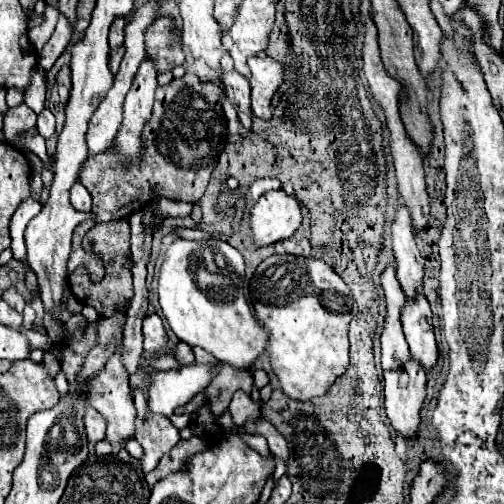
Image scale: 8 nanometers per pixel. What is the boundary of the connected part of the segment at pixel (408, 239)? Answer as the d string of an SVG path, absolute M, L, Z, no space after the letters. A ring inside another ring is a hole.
M402 204L396 208L392 232L392 250L396 258L396 276L400 280L406 296L414 296L414 290L422 286L424 276L424 258L416 246L416 232L408 208Z

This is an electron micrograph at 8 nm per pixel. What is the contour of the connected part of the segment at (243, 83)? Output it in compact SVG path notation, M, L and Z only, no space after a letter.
M224 70L222 72L222 84L224 92L228 94L230 102L234 104L240 122L246 130L250 130L252 124L252 112L250 112L250 84L248 78L238 74L236 70Z

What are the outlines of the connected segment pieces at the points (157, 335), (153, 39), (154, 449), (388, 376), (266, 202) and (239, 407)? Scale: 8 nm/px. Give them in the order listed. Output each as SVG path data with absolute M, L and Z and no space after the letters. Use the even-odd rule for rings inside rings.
M152 314L152 316L144 318L142 332L144 332L144 352L146 354L154 356L154 354L158 354L166 348L168 336L166 336L166 330L164 330L158 314Z
M170 16L156 18L144 32L146 58L154 62L158 72L172 70L174 66L184 62L180 38L176 38L176 50L172 50L172 46L166 44L168 38L172 38L172 18Z
M160 416L146 418L144 422L138 420L134 436L140 442L140 446L144 448L144 456L140 460L144 474L154 470L158 466L160 458L180 442L180 434L172 426L172 422L168 418L160 418Z
M410 358L398 370L384 372L384 406L398 434L414 438L420 422L420 406L426 398L426 372Z
M272 190L260 196L250 210L250 232L256 246L270 246L290 238L302 222L302 210L294 196Z
M242 390L234 392L228 410L230 410L230 414L232 414L232 420L238 424L240 432L244 432L242 426L244 426L246 420L250 420L250 418L256 420L256 418L260 418L260 406L254 404L252 398L250 398L246 392L242 392Z

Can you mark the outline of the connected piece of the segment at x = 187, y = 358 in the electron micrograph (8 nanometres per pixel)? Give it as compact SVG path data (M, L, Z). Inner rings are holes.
M178 342L174 356L176 356L178 364L182 364L182 366L184 366L184 364L192 364L192 362L194 362L194 354L192 354L192 348L190 348L188 344L184 344L184 342Z

